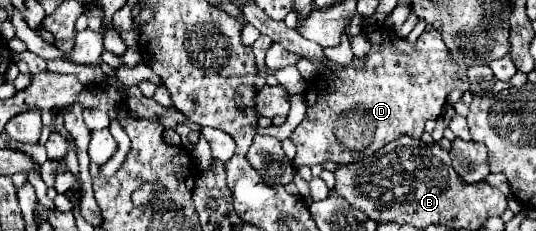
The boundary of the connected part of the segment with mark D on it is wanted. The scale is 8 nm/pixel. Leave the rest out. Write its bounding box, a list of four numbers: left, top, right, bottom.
[290,28,470,168]

